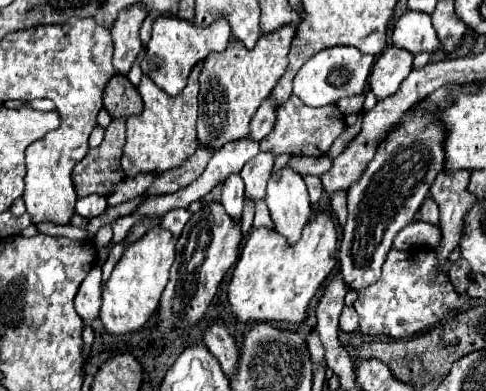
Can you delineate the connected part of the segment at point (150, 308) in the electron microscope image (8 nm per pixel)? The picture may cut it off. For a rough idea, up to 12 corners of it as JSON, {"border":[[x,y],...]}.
{"border":[[161,226],[125,248],[103,284],[109,334],[157,312],[175,260]]}

